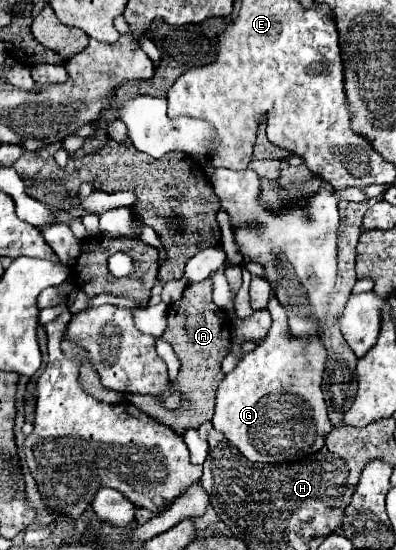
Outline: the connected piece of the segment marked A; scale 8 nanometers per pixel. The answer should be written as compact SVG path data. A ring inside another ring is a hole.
M210 281L190 283L184 289L182 299L174 303L168 311L168 327L162 339L174 347L174 353L180 359L178 381L170 383L170 389L182 395L180 407L170 411L162 405L160 397L138 395L138 393L126 393L126 401L136 405L156 421L162 421L164 425L172 427L176 433L184 433L184 429L198 429L202 423L210 421L214 415L216 387L224 379L224 373L220 371L220 363L230 353L230 343L232 343L228 315L212 301Z

